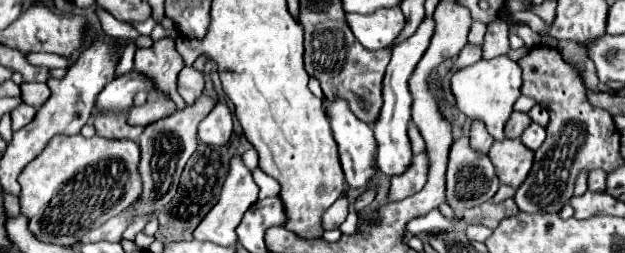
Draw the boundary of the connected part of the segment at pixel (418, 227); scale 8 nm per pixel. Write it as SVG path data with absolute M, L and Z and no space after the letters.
M432 210L430 214L423 217L415 218L407 224L406 231L412 234L418 234L430 231L432 228L452 228L450 220L446 220L440 210Z

